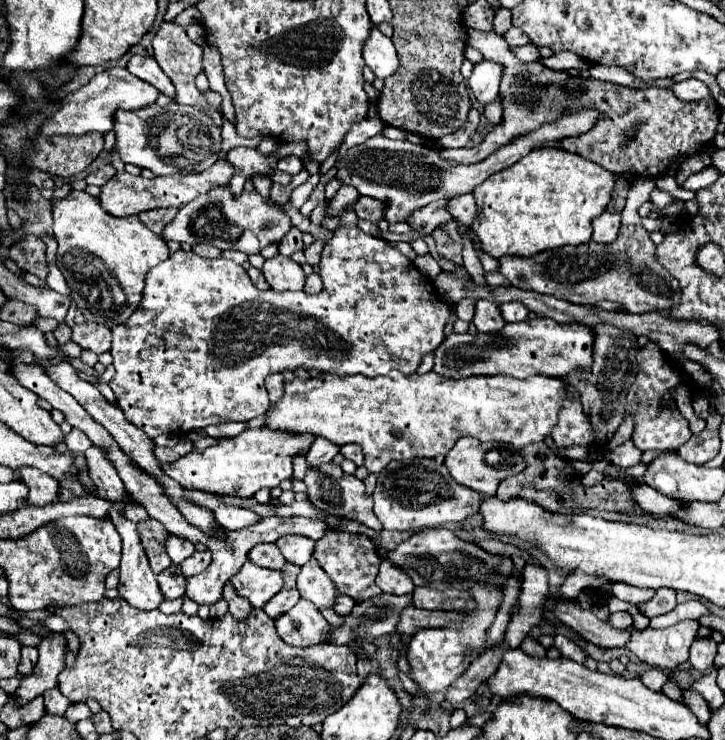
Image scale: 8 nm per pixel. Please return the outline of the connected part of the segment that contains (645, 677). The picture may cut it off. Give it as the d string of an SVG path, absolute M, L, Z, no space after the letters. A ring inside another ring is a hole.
M650 668L650 670L646 670L646 672L640 676L640 680L642 680L642 684L644 684L646 688L650 688L650 690L654 690L654 692L660 692L662 684L668 682L668 674L664 674L664 672L658 670L658 668Z

